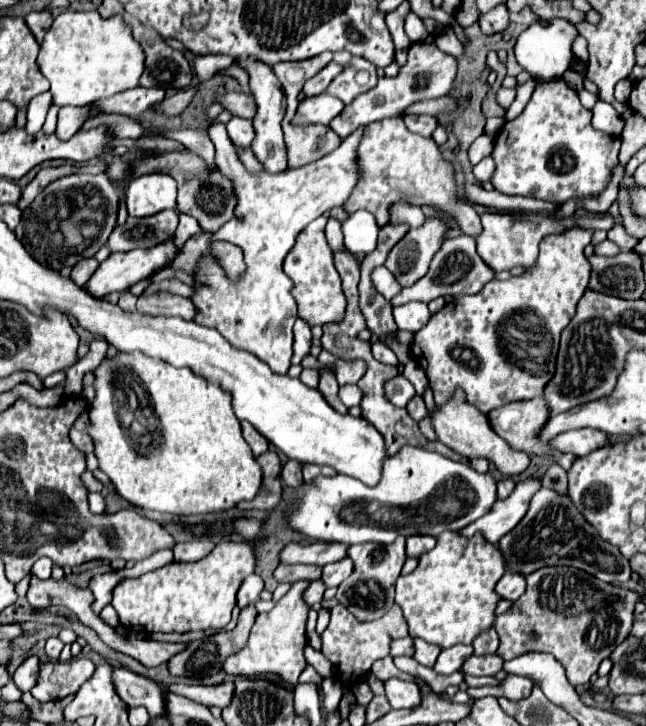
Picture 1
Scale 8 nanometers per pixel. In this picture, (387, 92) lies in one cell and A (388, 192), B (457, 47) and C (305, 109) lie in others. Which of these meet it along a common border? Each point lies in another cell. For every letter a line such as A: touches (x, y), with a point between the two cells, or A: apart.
A: touches (382, 119)
B: touches (443, 51)
C: touches (337, 114)

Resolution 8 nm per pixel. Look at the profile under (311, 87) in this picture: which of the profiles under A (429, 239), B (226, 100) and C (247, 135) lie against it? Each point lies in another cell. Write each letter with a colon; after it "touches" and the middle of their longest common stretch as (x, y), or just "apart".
A: apart
B: apart
C: apart

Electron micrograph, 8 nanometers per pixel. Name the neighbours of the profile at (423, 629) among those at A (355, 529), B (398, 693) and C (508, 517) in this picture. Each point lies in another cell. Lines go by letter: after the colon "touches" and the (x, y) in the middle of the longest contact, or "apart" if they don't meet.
A: touches (447, 530)
B: apart
C: touches (474, 535)

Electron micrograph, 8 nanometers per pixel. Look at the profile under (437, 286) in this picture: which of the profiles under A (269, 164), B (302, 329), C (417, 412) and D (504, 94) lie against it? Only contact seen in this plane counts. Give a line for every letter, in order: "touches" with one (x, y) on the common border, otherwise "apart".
A: apart
B: apart
C: apart
D: apart

